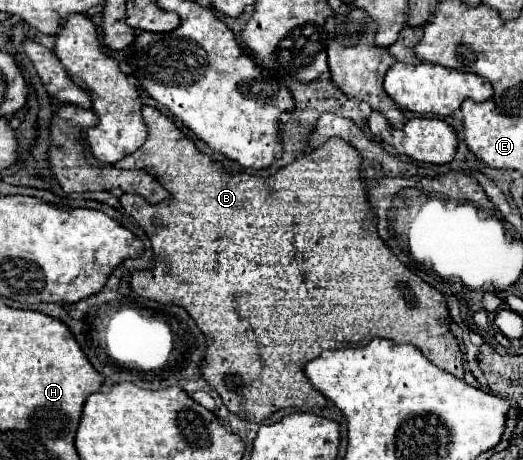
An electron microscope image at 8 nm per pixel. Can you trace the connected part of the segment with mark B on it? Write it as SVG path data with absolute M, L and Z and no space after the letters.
M145 106L141 110L141 116L143 116L143 122L147 124L145 144L137 152L115 162L113 166L115 168L137 168L137 170L149 172L169 192L169 198L163 202L157 202L157 204L149 204L147 200L133 198L133 196L119 198L123 210L127 214L131 214L139 226L143 226L145 234L151 240L151 248L153 248L153 264L155 266L149 270L133 270L131 272L131 290L147 300L153 300L159 304L175 304L175 306L181 306L187 310L187 314L195 320L199 330L205 334L203 378L219 392L219 396L223 398L223 404L227 406L229 412L237 414L243 420L249 420L249 422L263 422L273 412L277 412L281 408L289 408L289 406L293 406L293 408L303 408L303 406L305 408L315 408L315 406L323 408L327 400L321 392L317 392L309 384L309 380L303 374L303 366L309 360L317 358L323 350L335 350L335 348L343 348L343 346L347 348L347 346L357 346L357 344L365 346L375 336L393 340L395 344L411 344L411 346L419 348L421 354L429 362L439 366L441 370L445 370L457 378L463 378L463 354L461 354L457 338L451 334L449 326L445 324L445 316L449 316L447 300L441 296L441 292L431 288L417 274L413 274L403 262L399 262L391 254L391 250L383 244L383 240L377 236L377 230L375 230L377 218L365 198L365 186L361 184L361 176L359 176L361 156L345 140L331 138L323 146L319 146L319 148L299 156L291 164L283 166L273 176L259 178L259 176L249 176L245 172L227 174L223 168L217 166L215 160L211 160L207 154L201 154L195 148L195 144L157 108Z

